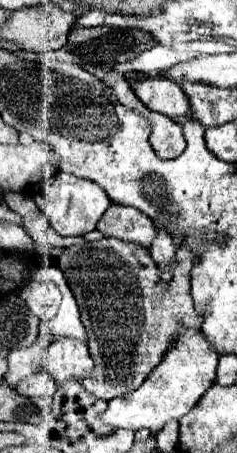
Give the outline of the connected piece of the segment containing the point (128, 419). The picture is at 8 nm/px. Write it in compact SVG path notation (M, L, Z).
M183 329L161 365L153 369L153 373L137 391L109 401L107 413L101 415L103 423L133 431L147 427L153 435L159 433L167 421L181 419L185 413L189 413L191 407L201 399L201 395L215 383L217 361L219 355L215 355L215 349L211 349L211 343L201 331L195 333L195 329Z

